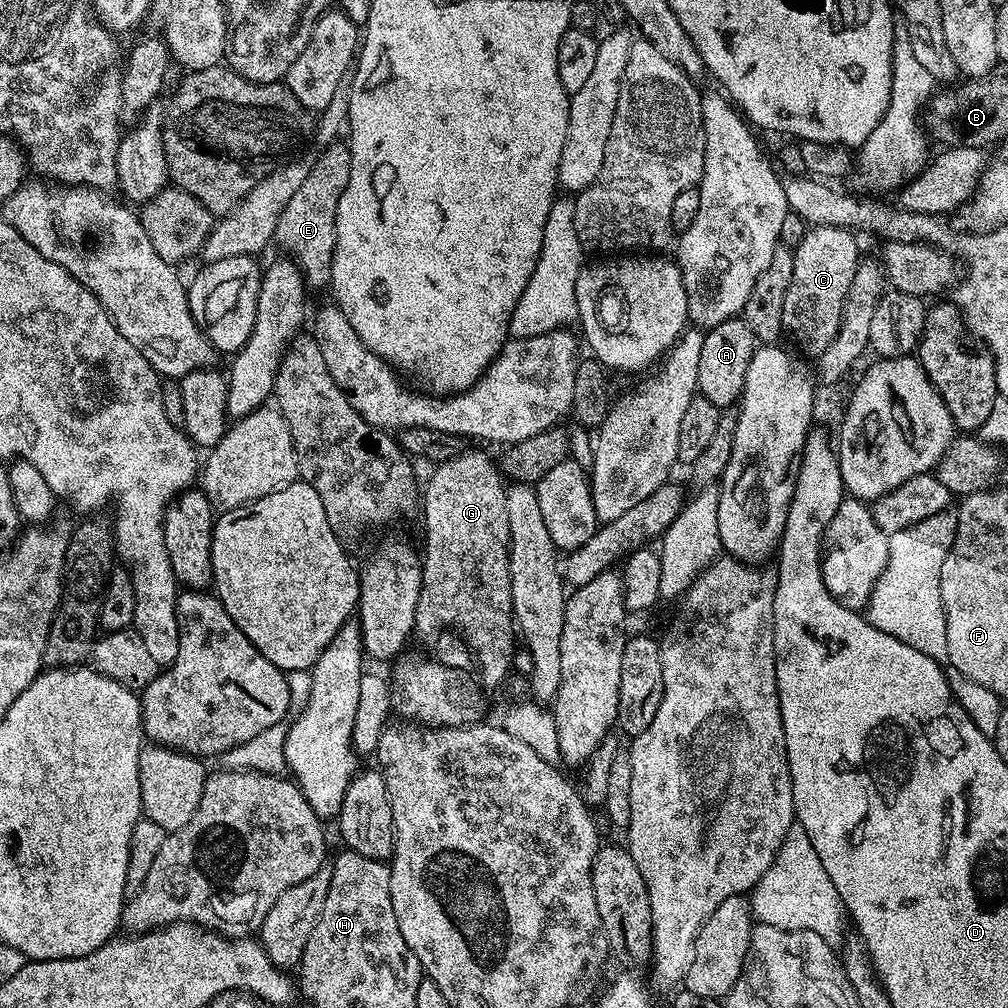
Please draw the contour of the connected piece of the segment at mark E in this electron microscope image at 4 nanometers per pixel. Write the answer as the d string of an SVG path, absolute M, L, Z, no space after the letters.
M332 142L328 149L321 154L320 157L315 157L310 166L310 174L306 174L306 179L302 181L302 186L298 186L298 191L295 192L294 198L290 198L290 202L286 202L286 210L282 210L282 218L278 218L278 226L276 227L276 234L274 237L275 243L280 243L281 253L287 254L291 259L295 260L296 265L300 268L300 272L304 275L305 285L309 289L324 288L327 289L332 283L332 259L334 258L334 250L336 249L336 211L338 210L338 198L342 198L342 190L346 190L346 182L350 182L350 162L352 155L348 149L347 143Z

